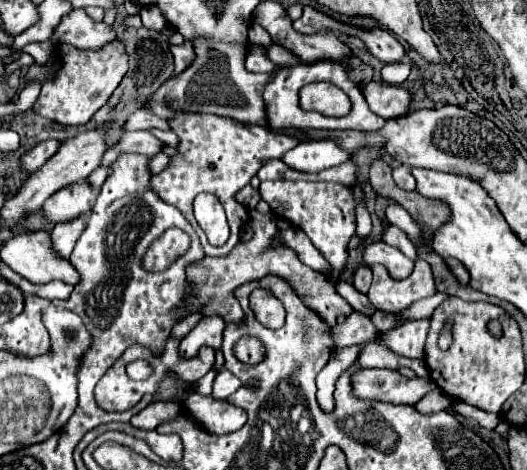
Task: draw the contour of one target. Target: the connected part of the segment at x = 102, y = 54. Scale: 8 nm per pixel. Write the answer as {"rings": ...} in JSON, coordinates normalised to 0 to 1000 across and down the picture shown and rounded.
{"rings":[[[211,87],[188,109],[150,109],[135,96],[108,96],[104,104],[112,138],[112,155],[101,172],[82,177],[89,143],[59,138],[51,168],[74,164],[78,168],[78,202],[63,223],[63,236],[78,249],[89,249],[112,266],[161,266],[211,206],[211,198],[230,177],[233,160],[241,155],[241,113],[226,87]]]}

